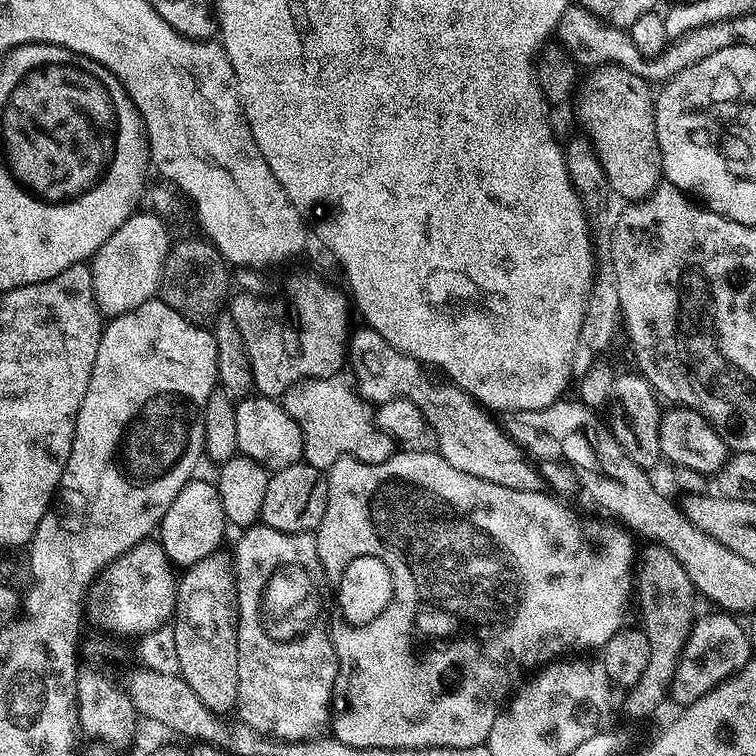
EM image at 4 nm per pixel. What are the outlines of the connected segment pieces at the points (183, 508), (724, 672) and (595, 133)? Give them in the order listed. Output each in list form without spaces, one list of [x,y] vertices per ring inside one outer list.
[[[193,478],[178,490],[178,498],[170,502],[170,510],[162,518],[158,529],[158,542],[166,550],[168,559],[176,566],[187,566],[217,551],[224,540],[226,521],[222,510],[222,498],[211,479]]]
[[[714,612],[716,614],[710,614],[708,616],[701,615],[695,624],[695,626],[691,630],[690,638],[687,640],[687,644],[684,647],[682,655],[680,655],[678,670],[675,672],[675,678],[672,680],[672,687],[670,689],[671,699],[676,700],[680,703],[680,706],[687,706],[695,702],[698,698],[704,697],[714,686],[720,684],[727,677],[730,677],[735,673],[738,669],[741,669],[742,666],[746,664],[748,660],[752,658],[752,649],[749,646],[749,638],[747,634],[747,629],[740,623],[740,625],[735,621],[737,620],[733,615],[730,615],[726,612]]]
[[[600,64],[598,67],[591,69],[587,73],[588,77],[581,79],[578,84],[578,91],[574,96],[574,105],[576,104],[576,116],[580,119],[580,124],[584,127],[583,135],[589,144],[596,151],[596,157],[602,162],[602,170],[606,170],[606,178],[610,182],[610,186],[614,186],[614,190],[618,190],[618,194],[622,194],[625,202],[641,200],[646,198],[654,191],[656,185],[661,183],[662,169],[660,167],[660,147],[658,146],[658,134],[656,133],[656,106],[654,103],[654,92],[651,92],[649,81],[643,80],[638,74],[634,74],[630,70],[626,70],[617,64]]]

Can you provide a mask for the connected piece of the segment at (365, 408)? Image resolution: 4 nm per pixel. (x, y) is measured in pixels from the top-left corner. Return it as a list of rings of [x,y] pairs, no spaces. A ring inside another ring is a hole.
[[[337,374],[299,380],[282,397],[284,408],[298,422],[304,443],[303,463],[326,470],[343,456],[353,456],[367,464],[386,462],[398,451],[391,432],[380,429],[371,403],[360,395],[357,382],[351,375]]]

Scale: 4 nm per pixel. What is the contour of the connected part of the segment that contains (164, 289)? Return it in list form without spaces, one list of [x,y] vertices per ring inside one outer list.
[[[199,239],[180,240],[177,244],[175,241],[169,247],[162,266],[158,296],[166,302],[166,306],[170,306],[170,310],[178,310],[178,314],[191,324],[208,326],[225,311],[230,300],[228,287],[233,287],[234,276],[224,255],[207,239]]]

